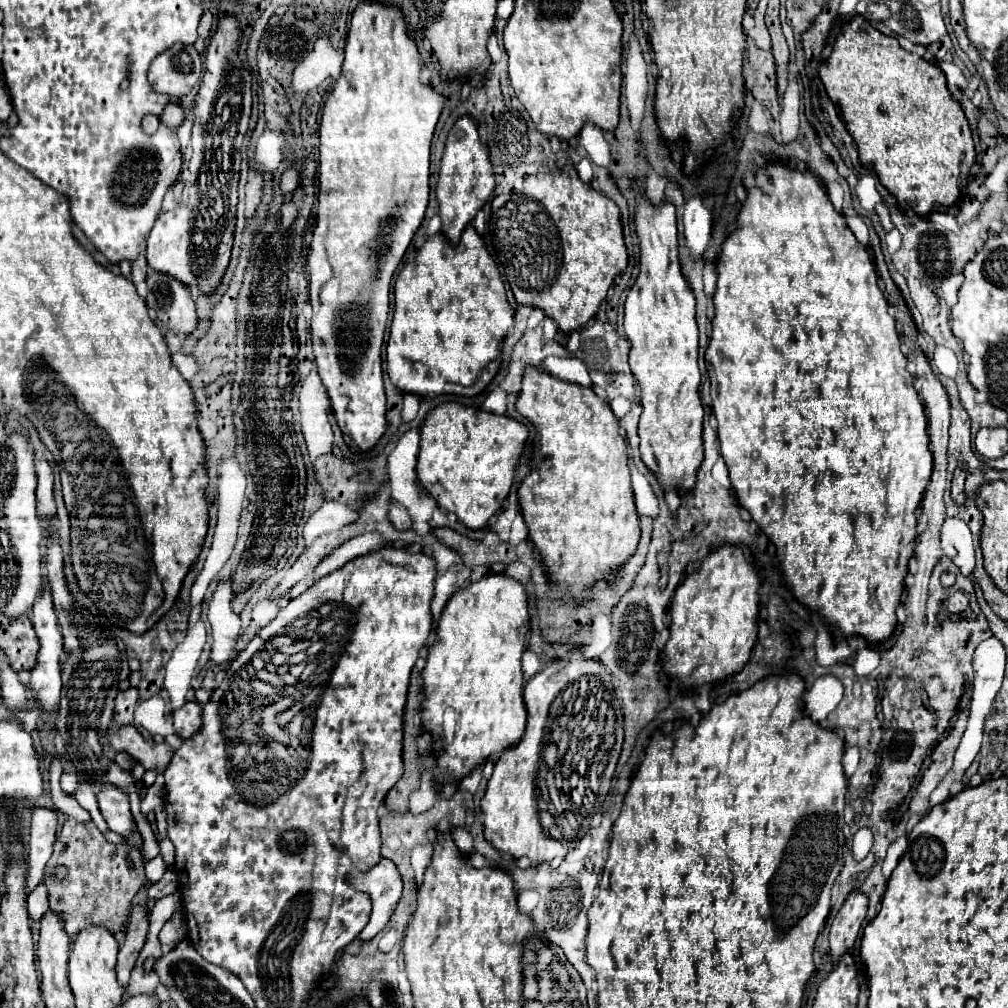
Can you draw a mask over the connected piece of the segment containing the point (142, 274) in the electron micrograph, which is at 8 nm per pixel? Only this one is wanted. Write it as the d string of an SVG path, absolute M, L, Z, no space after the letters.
M140 255L132 263L132 277L130 277L130 281L132 283L140 283L140 281L146 281L146 277L148 277L148 263L146 263L146 257Z

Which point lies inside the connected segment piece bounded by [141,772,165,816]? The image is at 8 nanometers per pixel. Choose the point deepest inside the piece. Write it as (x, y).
(154, 794)

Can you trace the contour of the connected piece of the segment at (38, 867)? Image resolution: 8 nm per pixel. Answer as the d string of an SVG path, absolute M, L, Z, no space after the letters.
M32 807L30 817L30 853L28 853L28 879L26 893L32 893L38 883L42 883L44 867L52 855L52 845L56 841L58 813L45 807Z

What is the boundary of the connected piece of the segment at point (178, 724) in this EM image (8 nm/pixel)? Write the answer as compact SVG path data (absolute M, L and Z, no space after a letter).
M186 703L184 707L172 713L172 719L176 735L186 741L194 737L194 733L200 733L202 729L202 707L198 703Z

